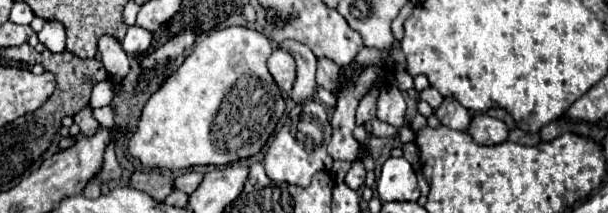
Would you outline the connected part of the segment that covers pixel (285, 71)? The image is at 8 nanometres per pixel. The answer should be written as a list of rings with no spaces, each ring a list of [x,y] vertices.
[[[275,49],[267,61],[267,67],[269,67],[269,73],[273,75],[275,83],[279,85],[279,89],[287,95],[291,93],[291,87],[293,87],[293,81],[295,81],[295,61],[293,57],[283,51],[283,49]]]

